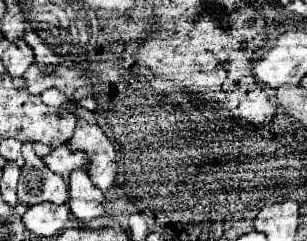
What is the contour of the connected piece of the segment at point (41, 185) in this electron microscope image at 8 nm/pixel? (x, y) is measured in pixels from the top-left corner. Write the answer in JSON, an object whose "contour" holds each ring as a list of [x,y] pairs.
{"contour":[[[32,142],[22,144],[24,166],[18,180],[18,202],[34,206],[40,202],[64,204],[68,200],[68,188],[62,176],[50,172],[46,164],[34,154]]]}

